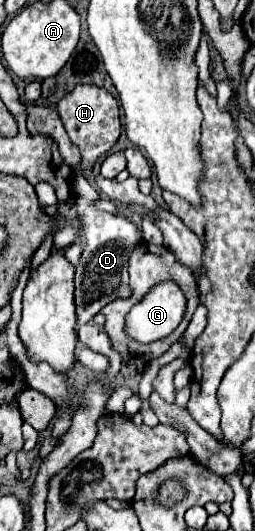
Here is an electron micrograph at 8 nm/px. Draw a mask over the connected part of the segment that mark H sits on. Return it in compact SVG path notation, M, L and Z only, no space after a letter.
M76 85L72 93L68 93L60 103L58 103L58 113L62 117L62 123L66 127L66 133L73 143L80 147L82 153L82 171L88 173L88 167L96 163L100 155L110 151L110 147L118 141L120 137L120 113L118 113L118 103L116 99L92 85Z

